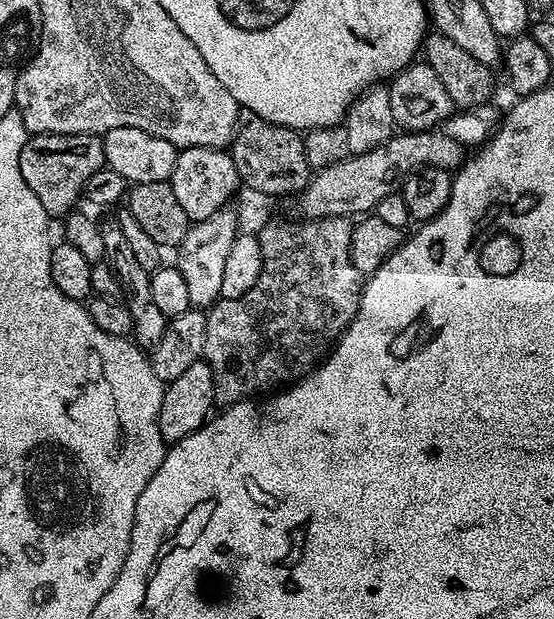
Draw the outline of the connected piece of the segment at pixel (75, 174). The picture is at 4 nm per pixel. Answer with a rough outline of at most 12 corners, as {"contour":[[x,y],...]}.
{"contour":[[36,133],[19,166],[48,218],[66,218],[93,171],[94,133]]}

